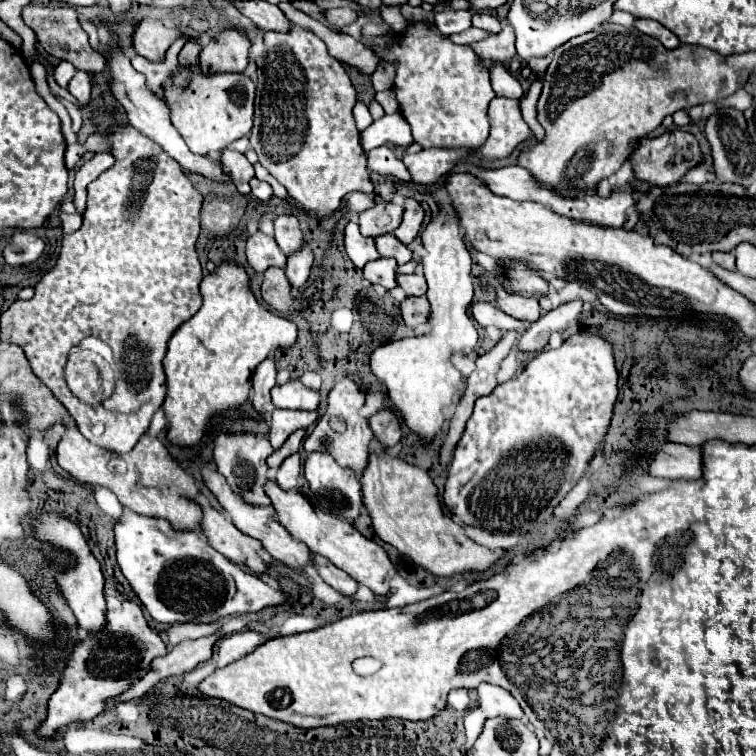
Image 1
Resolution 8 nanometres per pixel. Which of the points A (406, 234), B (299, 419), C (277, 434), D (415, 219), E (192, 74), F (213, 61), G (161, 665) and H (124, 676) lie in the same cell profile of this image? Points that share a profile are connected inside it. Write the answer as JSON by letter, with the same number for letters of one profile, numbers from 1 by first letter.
{"A":1,"B":2,"C":2,"D":1,"E":3,"F":4,"G":5,"H":6}

